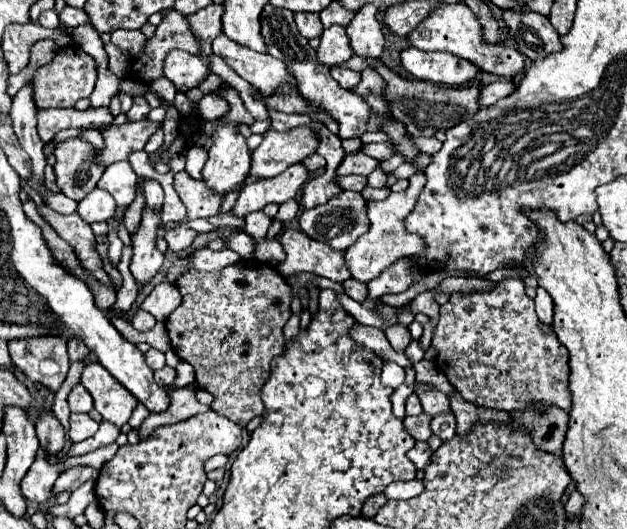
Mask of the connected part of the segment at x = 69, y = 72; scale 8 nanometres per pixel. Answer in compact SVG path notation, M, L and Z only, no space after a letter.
M79 46L61 48L49 64L43 64L35 72L35 104L41 108L51 106L75 106L77 100L87 98L95 86L95 60L85 54Z

